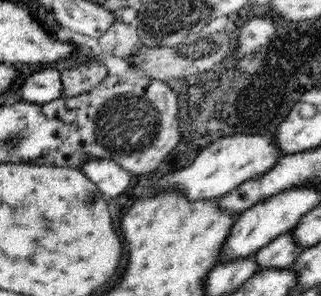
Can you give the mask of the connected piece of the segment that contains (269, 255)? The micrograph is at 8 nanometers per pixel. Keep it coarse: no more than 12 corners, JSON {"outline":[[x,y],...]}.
{"outline":[[291,232],[275,237],[252,257],[255,270],[289,269],[303,247]]}

